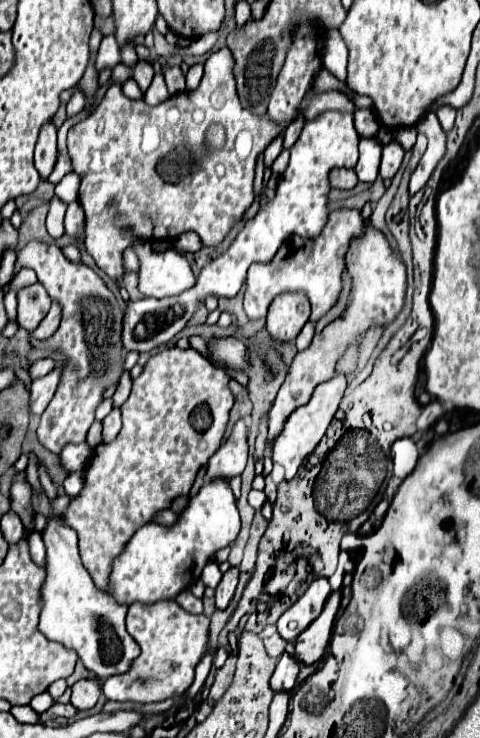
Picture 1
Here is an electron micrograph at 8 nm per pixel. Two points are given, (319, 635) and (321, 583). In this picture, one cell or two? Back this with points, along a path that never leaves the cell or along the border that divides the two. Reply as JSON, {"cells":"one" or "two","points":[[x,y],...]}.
{"cells":"two","points":[[296,641],[299,634],[321,614],[323,606],[332,592]]}

